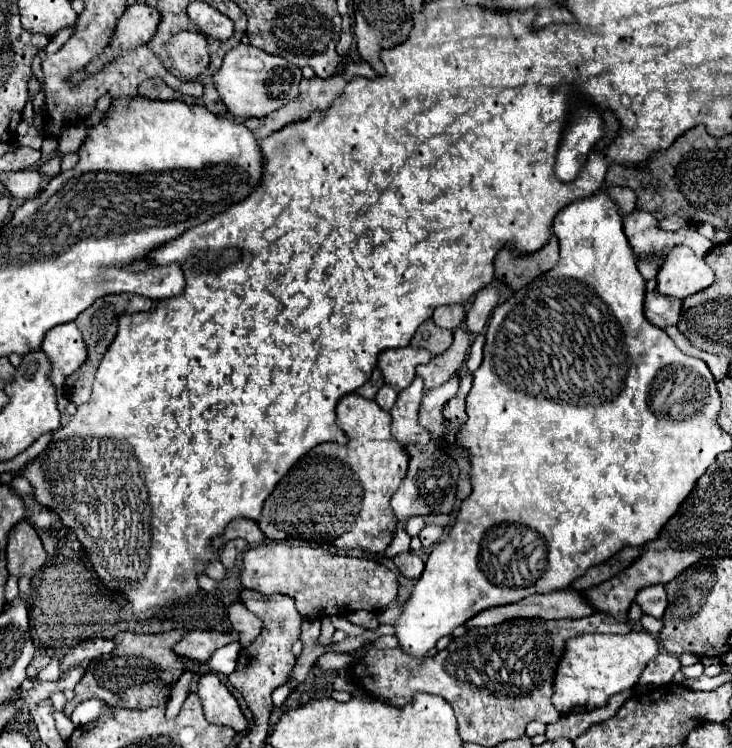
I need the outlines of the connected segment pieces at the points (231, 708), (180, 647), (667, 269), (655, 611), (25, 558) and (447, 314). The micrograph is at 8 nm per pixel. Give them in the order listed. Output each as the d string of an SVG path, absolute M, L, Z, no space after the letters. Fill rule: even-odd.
M203 674L197 684L197 696L203 702L205 718L213 724L231 726L235 732L247 730L247 720L233 694L219 682L215 674Z
M189 630L181 642L175 644L175 654L189 658L189 660L197 660L197 662L207 662L211 658L211 654L229 644L239 640L237 632L231 634L223 634L223 632L215 632L215 630Z
M675 246L667 252L655 280L659 294L683 300L711 286L715 274L705 260L695 256L687 246Z
M661 584L657 586L647 586L643 590L639 590L635 602L641 606L641 610L653 618L661 618L665 608L667 608L667 594L665 588Z
M29 520L15 524L7 536L7 572L15 578L31 578L45 564L45 558L47 552L33 524Z
M461 304L455 306L441 306L435 310L433 314L433 322L439 328L447 328L447 330L457 330L461 326L461 322L465 320L465 308Z

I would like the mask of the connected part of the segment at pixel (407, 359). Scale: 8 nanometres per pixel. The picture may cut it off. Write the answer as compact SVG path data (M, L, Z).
M393 348L393 350L383 350L379 354L377 368L381 370L381 376L385 384L389 384L393 390L401 392L405 390L413 378L415 378L415 368L419 364L425 364L431 358L431 354L423 348Z

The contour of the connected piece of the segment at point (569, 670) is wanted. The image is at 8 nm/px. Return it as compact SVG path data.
M633 630L621 636L583 634L569 638L565 644L565 654L555 670L551 702L557 710L561 710L561 714L603 706L609 696L633 688L639 680L639 674L643 672L643 666L647 666L647 662L657 654L659 642L645 630Z

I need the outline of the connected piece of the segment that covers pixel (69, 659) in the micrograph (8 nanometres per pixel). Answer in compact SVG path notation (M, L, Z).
M105 638L105 640L87 640L87 642L81 642L79 646L75 648L69 648L69 652L63 656L61 660L61 674L69 672L69 668L85 668L93 658L99 658L99 656L105 656L105 654L111 654L111 650L115 648L115 642L111 638Z

